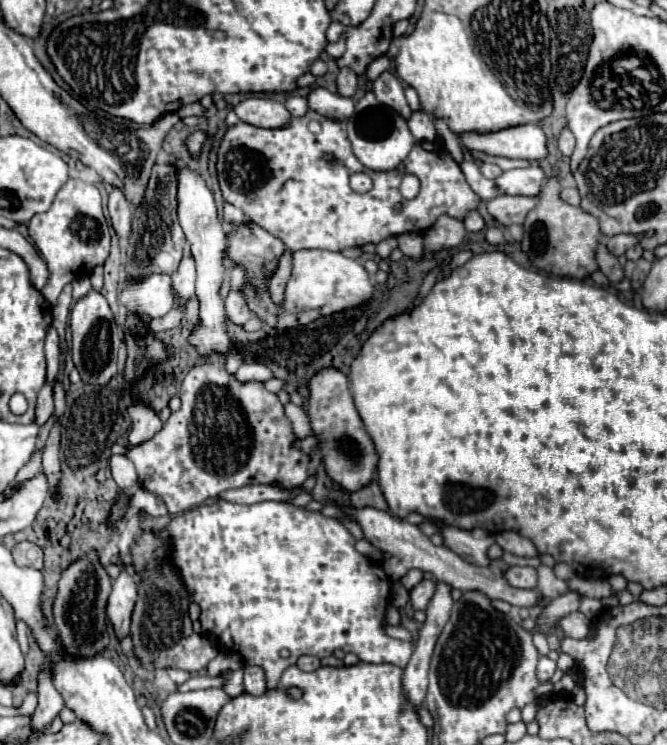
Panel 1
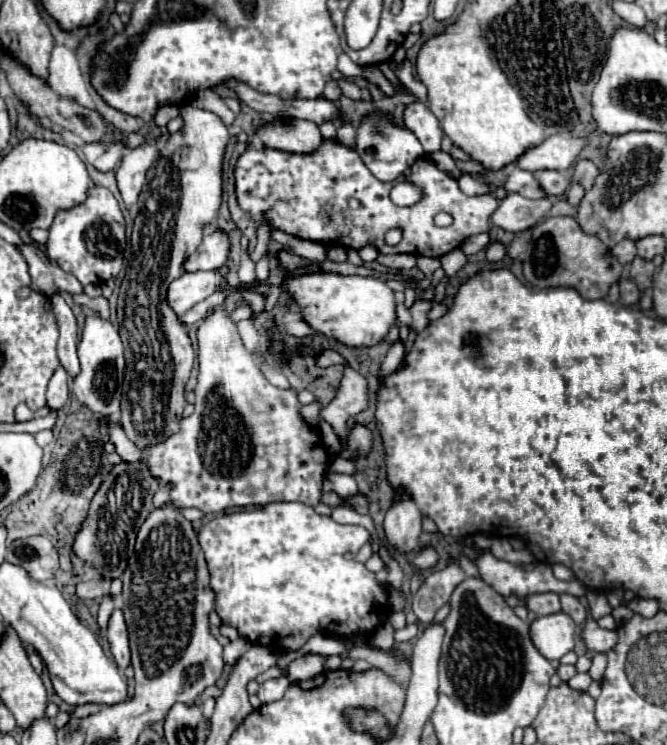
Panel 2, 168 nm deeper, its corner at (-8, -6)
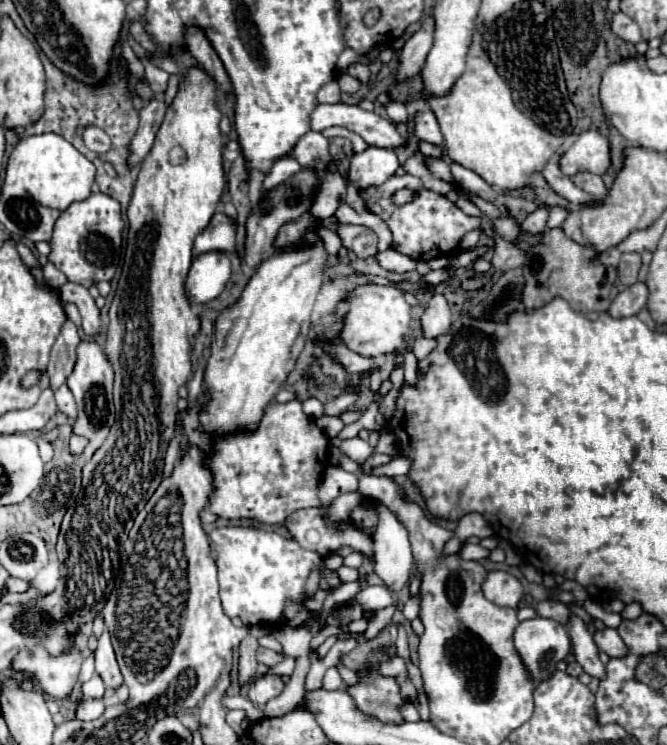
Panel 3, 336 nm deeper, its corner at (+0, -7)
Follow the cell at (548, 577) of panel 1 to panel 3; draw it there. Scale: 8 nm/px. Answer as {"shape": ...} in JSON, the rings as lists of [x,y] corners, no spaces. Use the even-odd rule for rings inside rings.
{"shape":[[[570,615],[566,629],[568,629],[568,635],[572,639],[572,651],[574,651],[576,661],[582,665],[582,669],[588,675],[602,679],[604,677],[604,665],[598,659],[598,647],[586,629],[586,623],[578,615]]]}

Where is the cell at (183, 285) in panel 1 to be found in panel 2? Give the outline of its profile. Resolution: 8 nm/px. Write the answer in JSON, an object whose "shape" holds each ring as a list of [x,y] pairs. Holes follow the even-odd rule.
{"shape":[[[222,228],[212,230],[204,236],[198,250],[186,260],[184,268],[186,272],[196,270],[214,270],[220,266],[226,266],[230,260],[230,240],[228,234]]]}

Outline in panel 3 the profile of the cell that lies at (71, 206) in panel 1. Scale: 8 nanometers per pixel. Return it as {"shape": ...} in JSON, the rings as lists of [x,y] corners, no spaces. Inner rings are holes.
{"shape":[[[92,193],[84,201],[72,203],[54,225],[50,239],[48,261],[54,263],[72,283],[90,287],[98,281],[110,281],[116,273],[116,263],[120,259],[122,247],[122,213],[120,203],[104,193]]]}

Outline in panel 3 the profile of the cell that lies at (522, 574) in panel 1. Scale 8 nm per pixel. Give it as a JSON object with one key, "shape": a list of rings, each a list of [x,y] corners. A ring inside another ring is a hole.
{"shape":[[[490,571],[482,583],[484,597],[500,607],[518,607],[524,587],[508,571]]]}

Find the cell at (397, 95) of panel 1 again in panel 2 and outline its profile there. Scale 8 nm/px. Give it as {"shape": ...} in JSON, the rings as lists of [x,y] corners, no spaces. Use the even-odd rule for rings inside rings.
{"shape":[[[414,102],[404,110],[404,122],[406,128],[414,132],[414,136],[420,140],[424,152],[436,152],[440,150],[442,142],[442,126],[438,118],[432,114],[428,104],[424,102]]]}

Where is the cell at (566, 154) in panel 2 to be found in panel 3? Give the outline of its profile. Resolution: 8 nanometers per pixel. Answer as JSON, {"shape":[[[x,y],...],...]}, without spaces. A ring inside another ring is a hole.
{"shape":[[[584,131],[566,151],[560,153],[558,163],[562,173],[568,177],[576,171],[594,171],[596,175],[604,175],[610,165],[608,139],[598,131]]]}

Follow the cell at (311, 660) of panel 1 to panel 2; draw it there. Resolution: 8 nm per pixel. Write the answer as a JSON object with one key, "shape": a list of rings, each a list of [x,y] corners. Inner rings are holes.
{"shape":[[[306,654],[288,664],[288,680],[302,682],[306,678],[314,678],[324,672],[324,656],[322,654]]]}

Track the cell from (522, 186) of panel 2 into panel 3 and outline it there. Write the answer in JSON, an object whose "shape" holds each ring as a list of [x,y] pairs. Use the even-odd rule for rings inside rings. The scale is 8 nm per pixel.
{"shape":[[[534,187],[534,193],[536,193],[536,197],[544,203],[544,205],[548,205],[548,207],[552,207],[552,205],[562,205],[562,207],[570,207],[570,203],[566,201],[566,199],[562,199],[562,197],[558,197],[550,187]]]}

